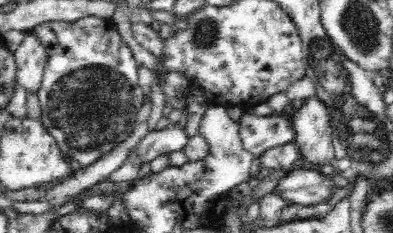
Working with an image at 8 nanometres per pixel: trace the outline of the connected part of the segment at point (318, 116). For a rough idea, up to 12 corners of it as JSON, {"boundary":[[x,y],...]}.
{"boundary":[[307,98],[292,118],[293,143],[309,169],[334,159],[330,114]]}

